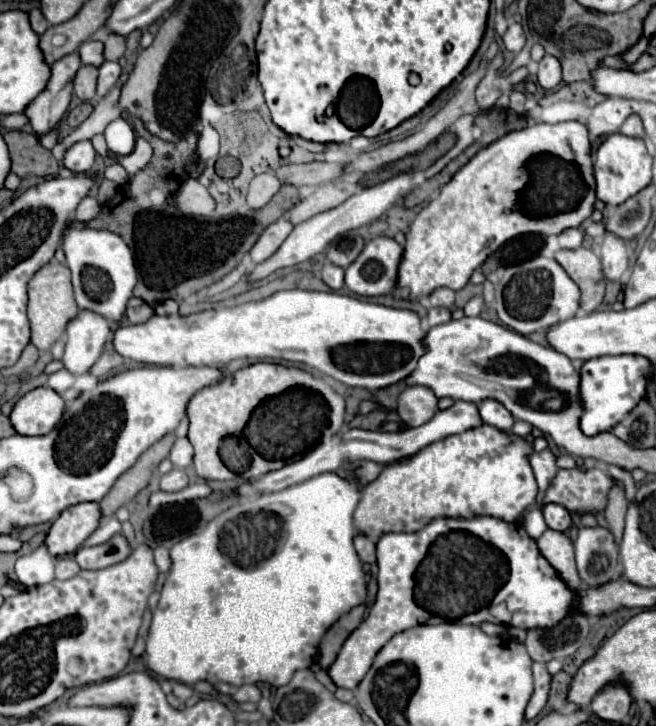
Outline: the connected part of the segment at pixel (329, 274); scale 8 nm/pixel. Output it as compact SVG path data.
M326 262L322 268L322 280L324 284L328 284L332 290L340 290L344 286L344 270Z

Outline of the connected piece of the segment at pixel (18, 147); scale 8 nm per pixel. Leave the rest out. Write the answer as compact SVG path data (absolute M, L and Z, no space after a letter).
M6 132L4 140L8 144L12 168L20 178L32 176L50 176L50 150L42 148L34 134L26 132Z

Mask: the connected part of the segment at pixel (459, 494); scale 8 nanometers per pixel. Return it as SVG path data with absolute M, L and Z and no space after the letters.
M488 424L442 438L410 458L384 466L380 476L362 488L354 524L376 540L388 532L416 532L438 516L494 516L518 522L526 510L534 508L538 496L530 466L532 454L534 448L528 440L512 432L498 432Z

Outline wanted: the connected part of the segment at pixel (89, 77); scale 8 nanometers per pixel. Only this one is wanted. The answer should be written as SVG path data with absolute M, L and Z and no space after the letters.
M82 66L74 78L74 94L82 102L94 102L96 100L96 78L98 68L96 66Z

